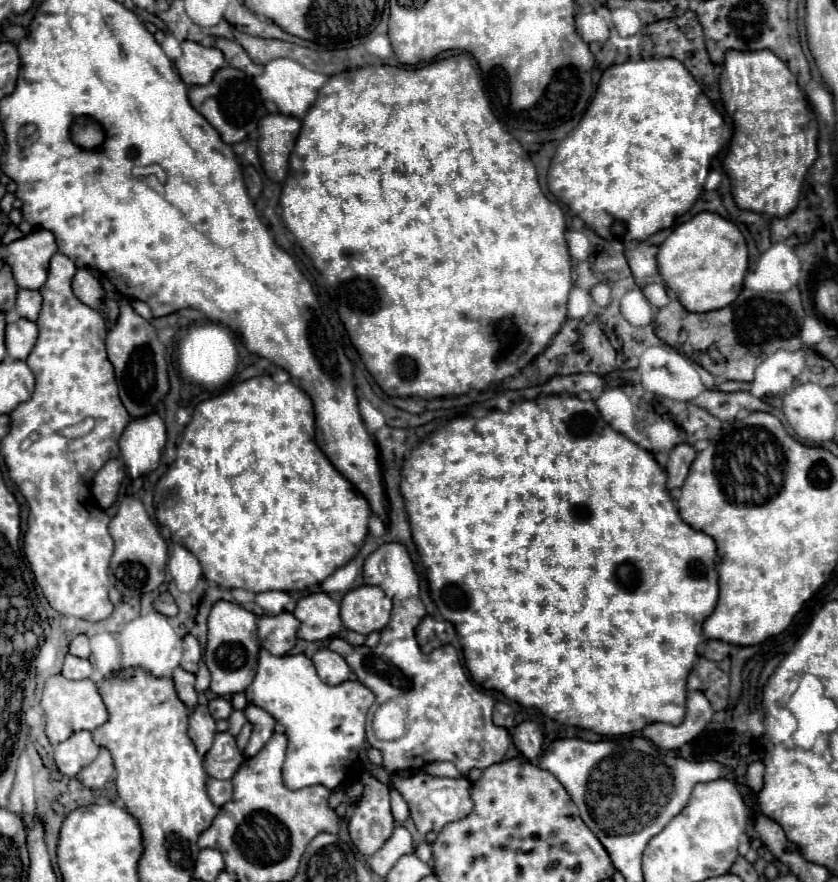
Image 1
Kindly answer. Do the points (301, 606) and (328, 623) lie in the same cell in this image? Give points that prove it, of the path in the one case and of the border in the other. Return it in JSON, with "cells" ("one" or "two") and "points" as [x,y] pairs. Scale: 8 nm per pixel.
{"cells":"one","points":[[315,612]]}

